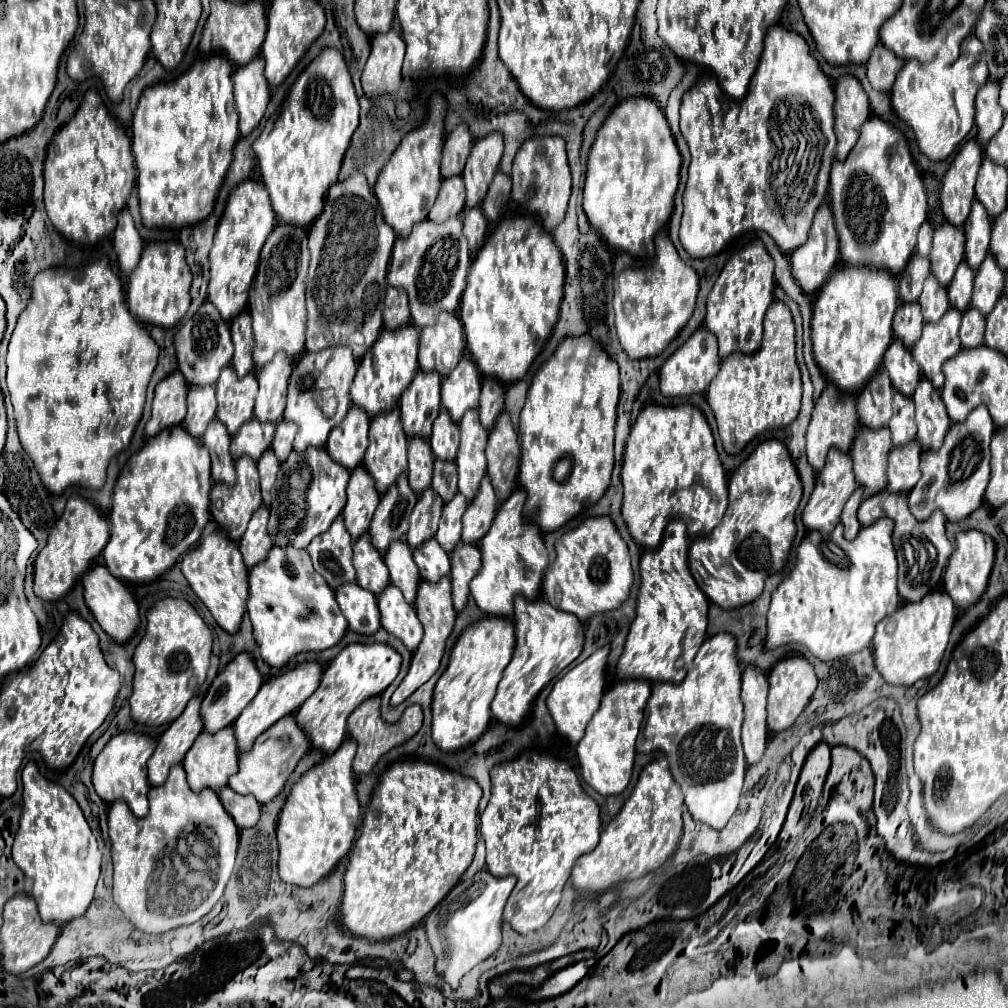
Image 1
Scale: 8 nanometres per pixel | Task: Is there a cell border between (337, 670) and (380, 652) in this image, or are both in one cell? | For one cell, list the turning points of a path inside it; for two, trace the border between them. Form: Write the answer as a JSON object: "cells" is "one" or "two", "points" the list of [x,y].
{"cells":"one","points":[[337,668],[346,671],[355,665]]}

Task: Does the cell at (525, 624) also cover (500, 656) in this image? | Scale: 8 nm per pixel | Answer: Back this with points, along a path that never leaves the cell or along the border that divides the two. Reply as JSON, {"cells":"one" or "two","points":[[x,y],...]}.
{"cells":"two","points":[[492,703],[498,683],[501,681],[502,673],[512,660],[515,651],[515,623],[512,619]]}

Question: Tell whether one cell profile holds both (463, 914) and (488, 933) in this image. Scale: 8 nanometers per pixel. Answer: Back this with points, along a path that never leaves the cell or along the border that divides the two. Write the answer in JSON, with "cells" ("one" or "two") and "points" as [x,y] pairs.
{"cells":"one","points":[[472,931]]}

